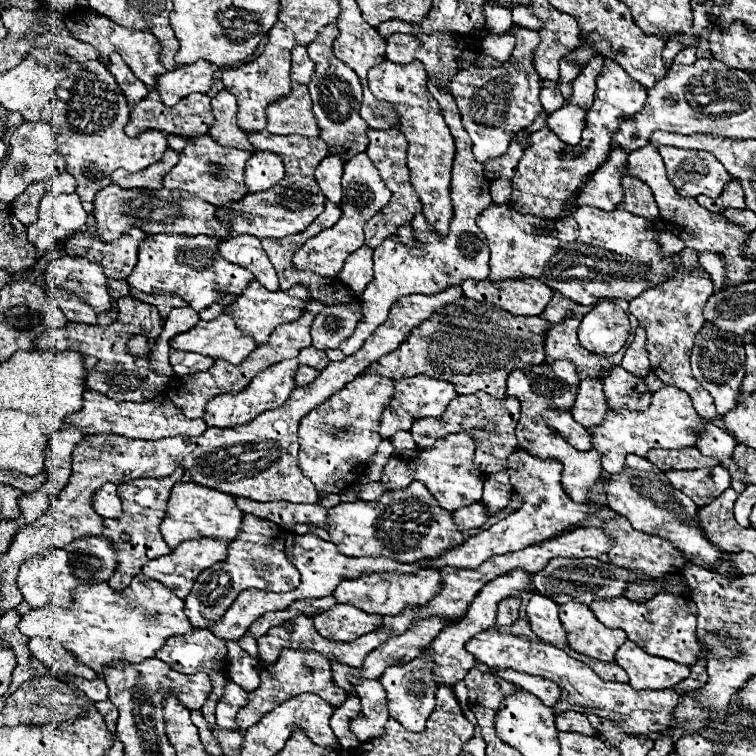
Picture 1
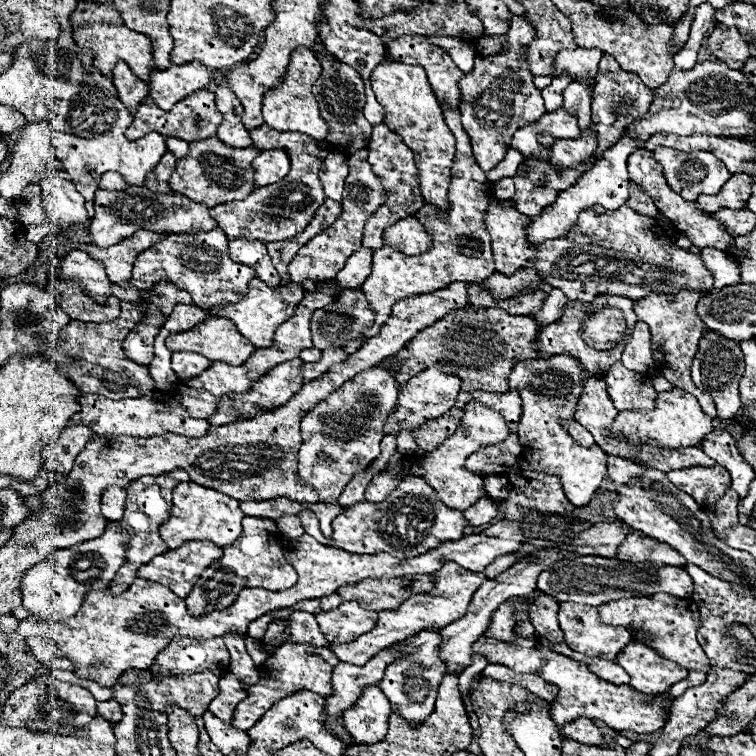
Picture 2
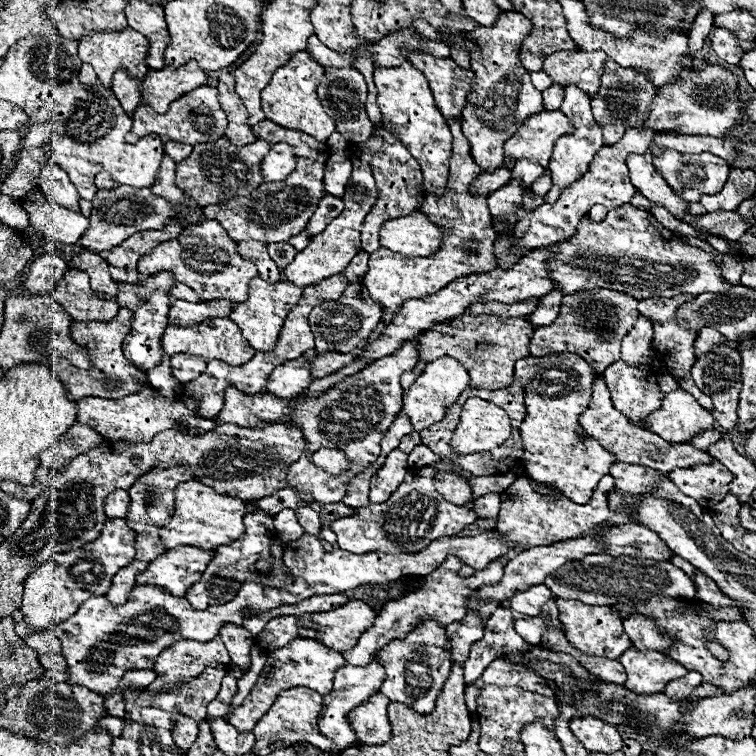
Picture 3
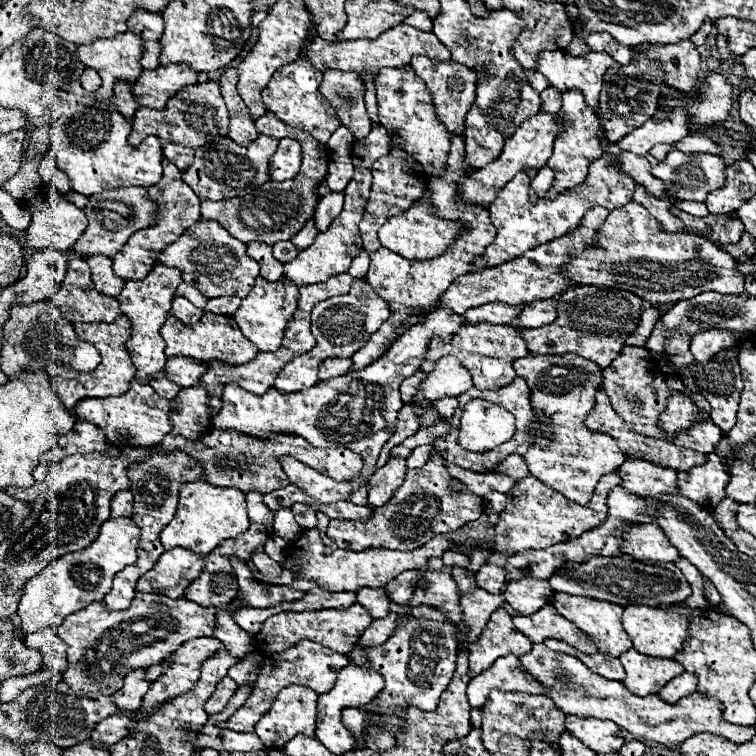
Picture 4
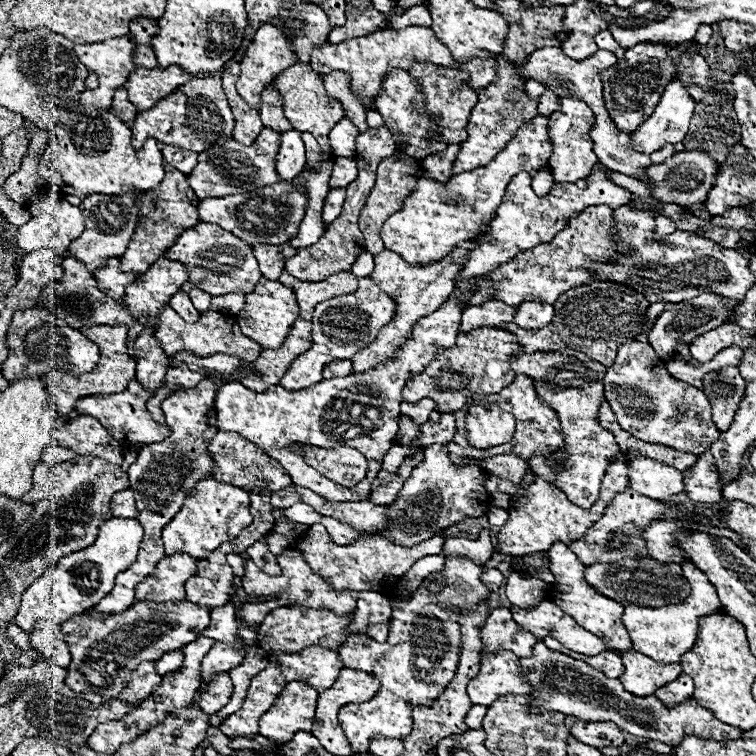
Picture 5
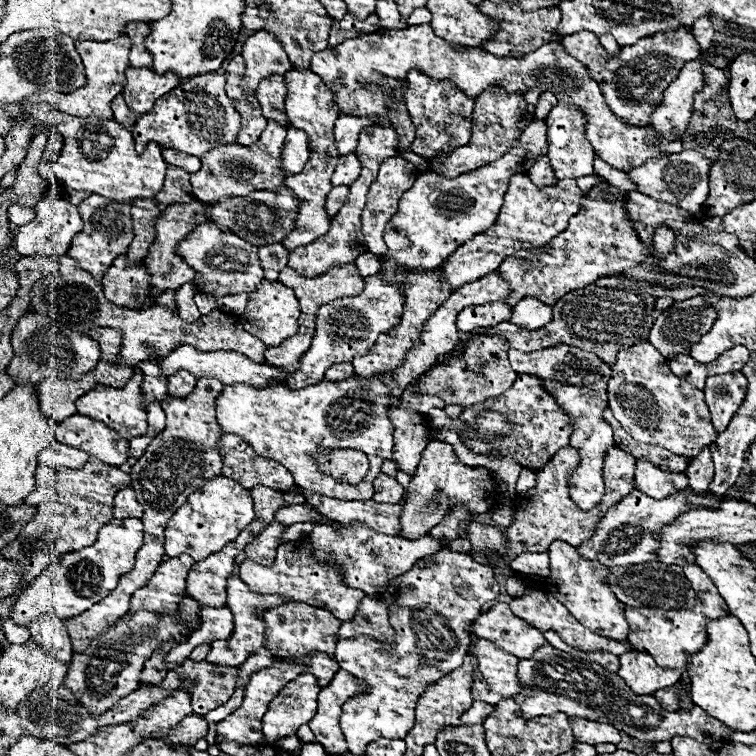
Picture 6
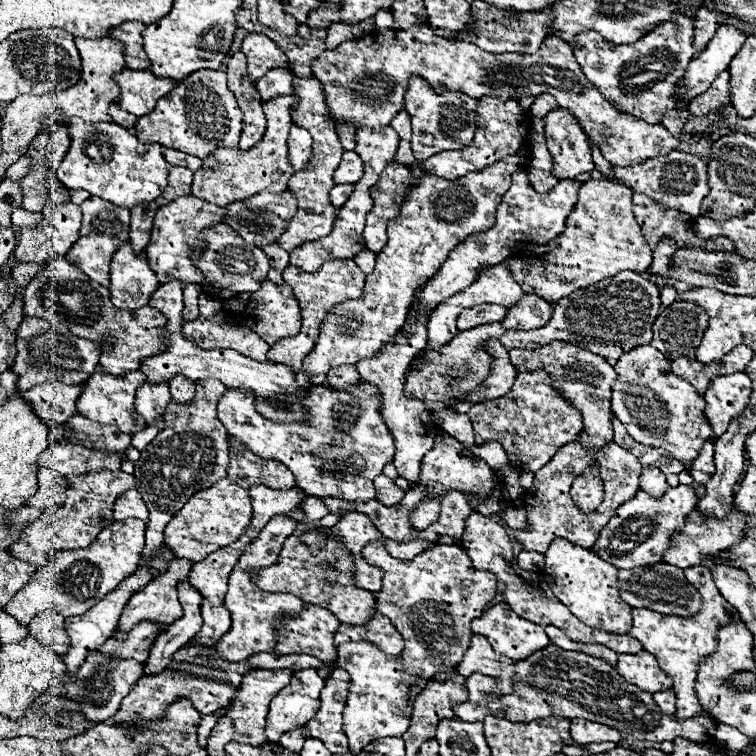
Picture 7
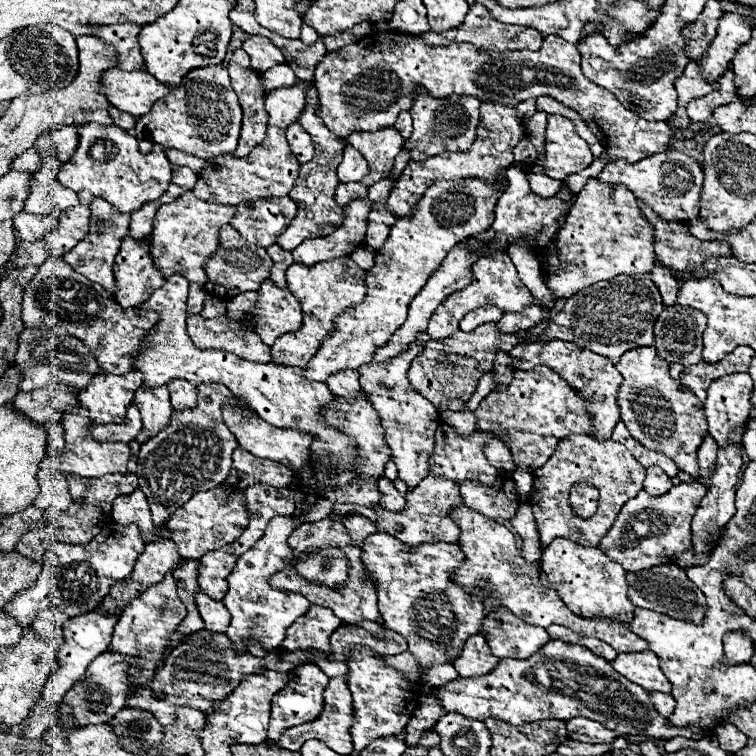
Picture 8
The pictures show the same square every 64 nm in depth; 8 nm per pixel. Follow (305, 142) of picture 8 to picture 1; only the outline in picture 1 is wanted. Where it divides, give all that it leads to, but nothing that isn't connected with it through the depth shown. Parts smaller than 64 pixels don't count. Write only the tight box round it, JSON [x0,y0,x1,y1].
[246,152,284,194]

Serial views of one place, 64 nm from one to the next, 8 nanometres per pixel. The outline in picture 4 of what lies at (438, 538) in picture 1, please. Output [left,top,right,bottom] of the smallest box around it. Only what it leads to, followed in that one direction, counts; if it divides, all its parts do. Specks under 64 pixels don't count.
[326,448,484,550]

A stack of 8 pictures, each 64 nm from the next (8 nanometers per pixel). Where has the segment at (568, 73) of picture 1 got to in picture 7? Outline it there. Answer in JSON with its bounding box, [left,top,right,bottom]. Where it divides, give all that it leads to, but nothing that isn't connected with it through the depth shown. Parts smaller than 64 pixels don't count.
[532,94,558,118]

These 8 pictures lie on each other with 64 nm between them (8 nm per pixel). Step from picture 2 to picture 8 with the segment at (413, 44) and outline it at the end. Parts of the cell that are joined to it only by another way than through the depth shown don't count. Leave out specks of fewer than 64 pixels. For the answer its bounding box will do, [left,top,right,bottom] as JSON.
[404,92,480,160]

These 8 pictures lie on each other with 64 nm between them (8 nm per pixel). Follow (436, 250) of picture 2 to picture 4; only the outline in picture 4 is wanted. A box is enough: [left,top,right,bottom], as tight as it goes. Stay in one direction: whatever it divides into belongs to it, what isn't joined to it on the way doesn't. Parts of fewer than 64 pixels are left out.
[352,138,496,370]

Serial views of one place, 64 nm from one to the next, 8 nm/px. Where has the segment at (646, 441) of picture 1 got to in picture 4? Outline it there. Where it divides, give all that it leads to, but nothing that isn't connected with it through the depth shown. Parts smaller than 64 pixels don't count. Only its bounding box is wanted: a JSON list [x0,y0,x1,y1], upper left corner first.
[620,394,700,498]

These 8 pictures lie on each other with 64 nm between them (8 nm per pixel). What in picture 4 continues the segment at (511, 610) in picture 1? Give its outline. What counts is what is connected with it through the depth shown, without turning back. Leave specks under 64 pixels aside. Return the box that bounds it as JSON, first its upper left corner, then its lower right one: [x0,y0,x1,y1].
[470,608,532,676]

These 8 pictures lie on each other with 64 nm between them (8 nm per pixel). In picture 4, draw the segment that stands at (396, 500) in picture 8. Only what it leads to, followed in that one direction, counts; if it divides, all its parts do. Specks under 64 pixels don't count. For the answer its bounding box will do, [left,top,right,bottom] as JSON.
[368,458,406,506]

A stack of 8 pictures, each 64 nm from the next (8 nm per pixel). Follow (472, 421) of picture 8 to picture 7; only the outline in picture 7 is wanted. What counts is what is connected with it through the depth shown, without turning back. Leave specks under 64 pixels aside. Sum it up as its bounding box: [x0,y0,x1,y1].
[434,410,474,446]

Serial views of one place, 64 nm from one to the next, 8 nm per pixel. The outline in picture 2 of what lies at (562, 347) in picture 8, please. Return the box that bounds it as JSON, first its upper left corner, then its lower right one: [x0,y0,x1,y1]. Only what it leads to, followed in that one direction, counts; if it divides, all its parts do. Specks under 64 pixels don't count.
[510,354,608,506]

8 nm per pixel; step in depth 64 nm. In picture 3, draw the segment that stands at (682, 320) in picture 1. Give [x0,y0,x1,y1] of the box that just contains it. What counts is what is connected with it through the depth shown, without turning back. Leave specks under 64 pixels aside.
[638,294,712,410]

